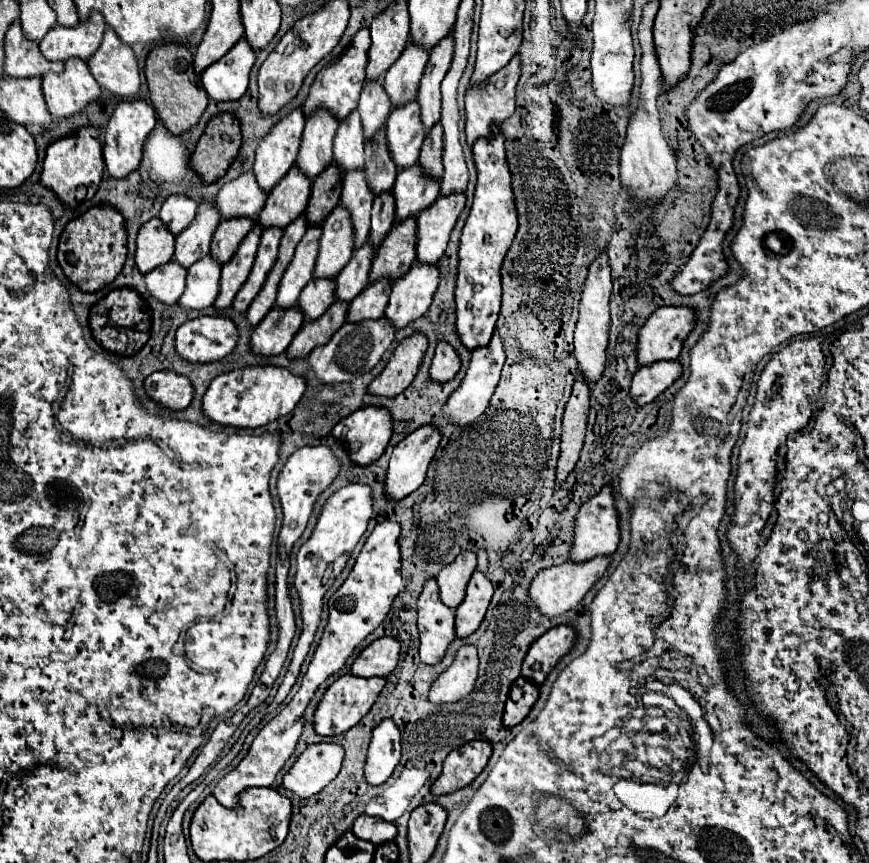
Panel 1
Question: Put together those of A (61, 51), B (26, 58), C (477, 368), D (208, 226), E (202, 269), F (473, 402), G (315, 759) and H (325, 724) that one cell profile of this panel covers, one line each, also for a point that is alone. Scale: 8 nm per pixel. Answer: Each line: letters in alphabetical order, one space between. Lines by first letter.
A
B
C F
D
E
G
H

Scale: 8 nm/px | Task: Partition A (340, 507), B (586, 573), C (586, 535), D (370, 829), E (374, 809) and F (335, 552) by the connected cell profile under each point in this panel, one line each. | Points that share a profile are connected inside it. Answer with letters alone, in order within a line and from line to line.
A F
B
C
D
E

